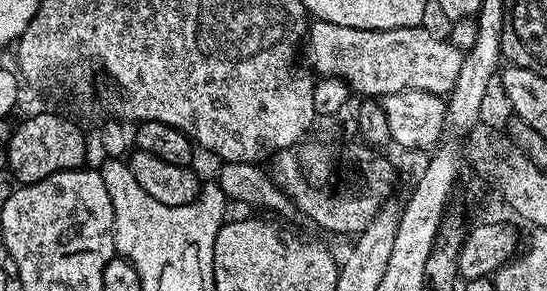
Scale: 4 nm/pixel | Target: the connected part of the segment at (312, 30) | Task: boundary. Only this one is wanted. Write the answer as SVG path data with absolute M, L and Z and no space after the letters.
M315 20L308 29L308 43L312 51L313 70L325 78L339 78L355 93L380 99L394 92L426 91L428 94L449 96L460 77L460 67L464 51L456 48L445 38L433 39L425 26L405 27L392 30L360 30L351 26L336 25L334 22Z

